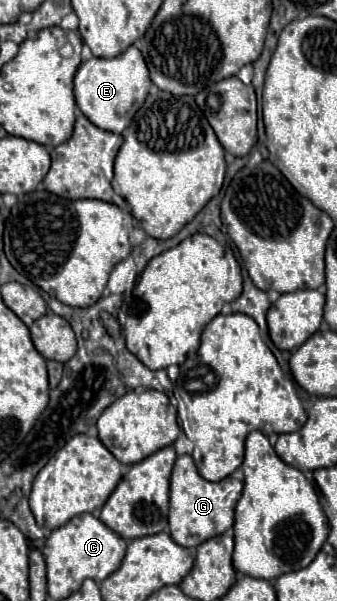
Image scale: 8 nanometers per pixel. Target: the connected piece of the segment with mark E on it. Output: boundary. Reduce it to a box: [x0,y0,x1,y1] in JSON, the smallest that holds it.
[75,45,151,133]

